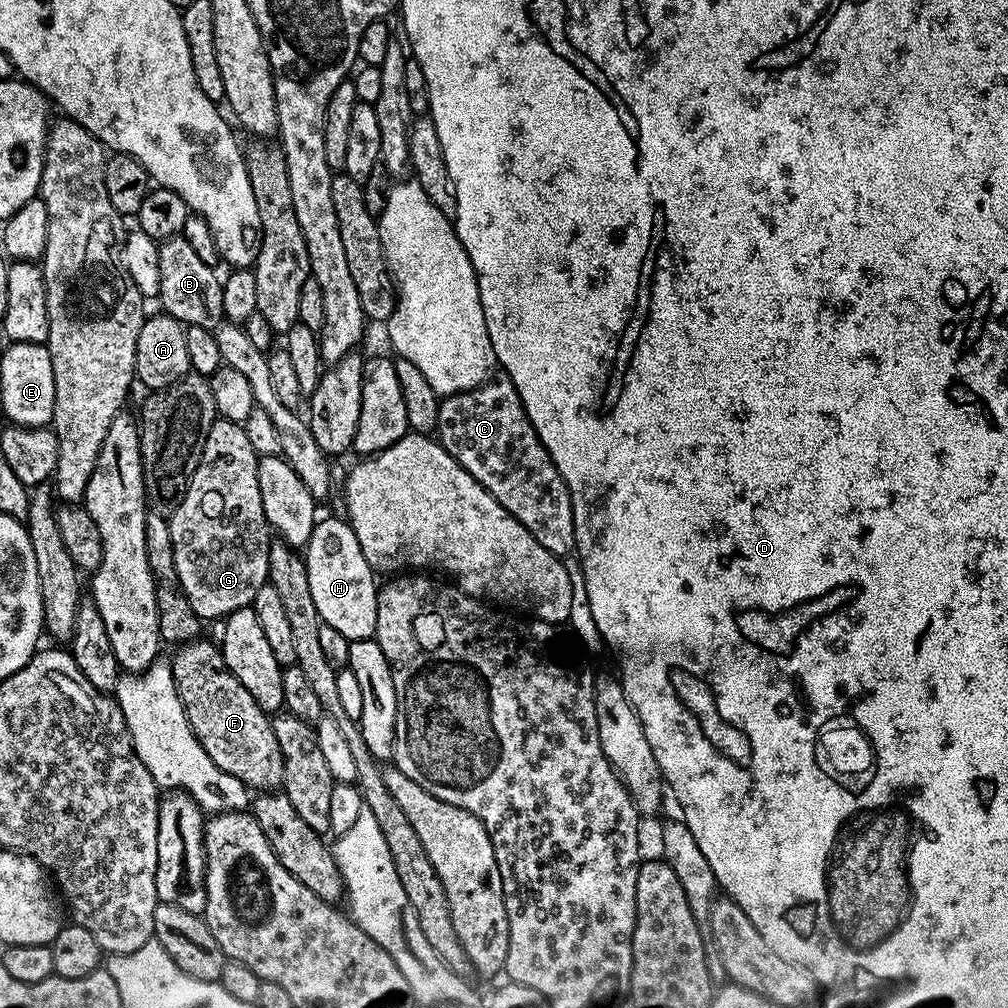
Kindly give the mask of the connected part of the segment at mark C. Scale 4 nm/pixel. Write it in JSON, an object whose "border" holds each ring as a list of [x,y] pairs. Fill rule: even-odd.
{"border":[[[489,378],[476,388],[441,399],[438,410],[438,426],[435,435],[440,445],[454,457],[487,492],[522,526],[526,526],[555,556],[565,557],[576,547],[572,496],[568,493],[562,474],[554,466],[550,454],[542,446],[526,410],[522,398],[507,378]]]}

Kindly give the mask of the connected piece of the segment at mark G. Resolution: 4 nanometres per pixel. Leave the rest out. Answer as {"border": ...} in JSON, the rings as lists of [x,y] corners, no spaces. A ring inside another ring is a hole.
{"border":[[[217,418],[204,436],[204,449],[192,481],[188,483],[186,498],[182,498],[178,510],[167,517],[170,542],[174,542],[174,580],[187,596],[190,606],[194,606],[194,614],[198,614],[201,621],[219,621],[234,610],[249,607],[254,594],[258,594],[258,590],[268,583],[268,555],[273,537],[262,510],[257,459],[258,454],[250,446],[250,438],[246,438],[243,423]]]}

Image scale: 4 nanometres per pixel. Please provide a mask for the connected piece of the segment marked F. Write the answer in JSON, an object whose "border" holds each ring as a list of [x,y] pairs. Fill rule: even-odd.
{"border":[[[204,639],[179,645],[175,649],[176,657],[170,660],[178,698],[186,710],[192,732],[202,750],[210,754],[214,766],[226,774],[234,774],[234,778],[241,780],[249,790],[271,793],[283,785],[284,763],[269,713],[264,712],[258,702],[250,698],[246,686],[234,678],[226,666],[223,651]]]}

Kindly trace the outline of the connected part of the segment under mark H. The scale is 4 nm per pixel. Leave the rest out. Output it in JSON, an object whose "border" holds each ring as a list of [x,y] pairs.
{"border":[[[317,519],[308,543],[304,547],[304,561],[307,566],[310,594],[313,595],[314,606],[318,609],[321,621],[334,627],[334,630],[341,631],[349,642],[371,639],[375,635],[377,626],[378,583],[376,584],[374,580],[375,571],[366,562],[365,555],[362,554],[362,546],[359,545],[352,525],[347,519]]]}

